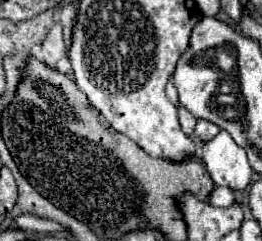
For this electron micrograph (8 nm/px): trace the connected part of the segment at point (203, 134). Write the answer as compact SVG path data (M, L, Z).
M197 120L197 126L195 126L195 138L199 142L209 142L211 138L215 138L219 134L219 128L209 122L209 120Z

